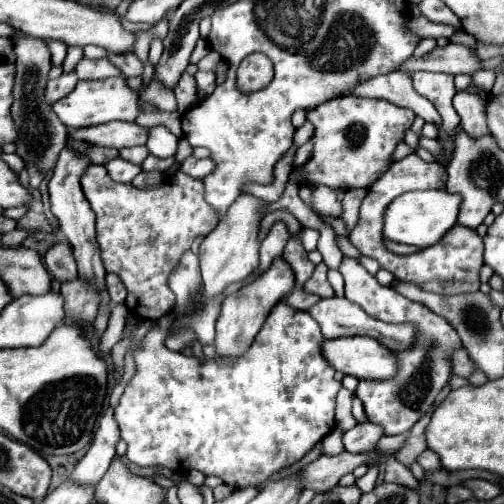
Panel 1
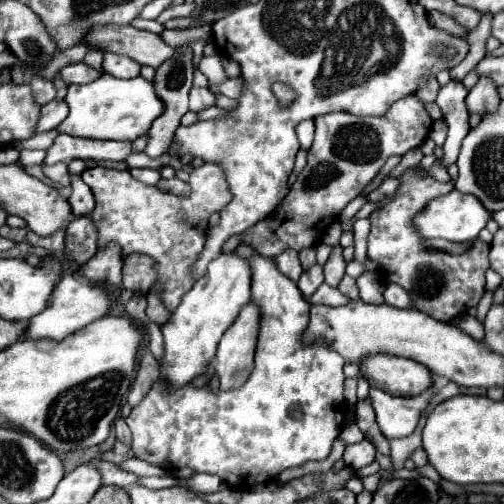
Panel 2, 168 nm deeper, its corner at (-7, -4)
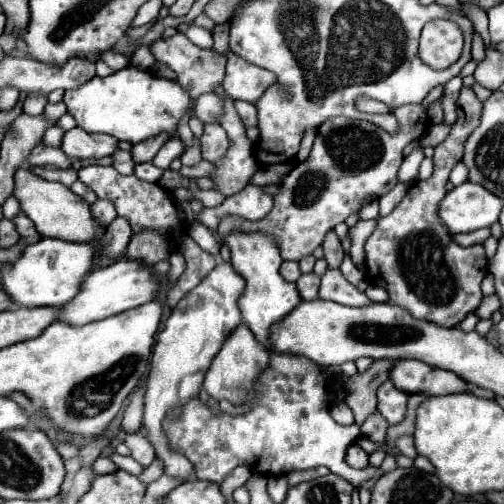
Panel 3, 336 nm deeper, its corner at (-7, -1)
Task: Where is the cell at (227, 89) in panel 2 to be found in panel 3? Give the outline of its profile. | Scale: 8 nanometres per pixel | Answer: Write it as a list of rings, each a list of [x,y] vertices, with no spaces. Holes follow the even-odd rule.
[[[229,54],[223,90],[233,100],[247,100],[253,104],[263,94],[263,90],[273,82],[275,82],[275,76],[271,72],[249,64],[237,54]]]

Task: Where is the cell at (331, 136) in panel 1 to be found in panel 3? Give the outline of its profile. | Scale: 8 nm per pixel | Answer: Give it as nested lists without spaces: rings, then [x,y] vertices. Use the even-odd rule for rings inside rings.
[[[406,104],[394,109],[393,114],[399,122],[399,132],[395,134],[367,120],[351,120],[345,116],[325,120],[317,130],[309,158],[285,176],[273,210],[259,222],[247,222],[237,216],[223,218],[217,230],[221,240],[231,232],[261,232],[277,240],[283,260],[297,262],[313,254],[329,230],[361,208],[367,194],[383,196],[397,184],[397,170],[403,162],[401,152],[411,140],[423,138],[429,118],[423,104]]]

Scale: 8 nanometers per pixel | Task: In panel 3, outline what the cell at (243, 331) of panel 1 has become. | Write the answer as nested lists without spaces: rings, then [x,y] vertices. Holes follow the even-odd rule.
[[[239,324],[235,330],[231,330],[227,340],[223,342],[223,348],[213,358],[211,368],[205,374],[203,388],[207,390],[209,396],[213,396],[217,400],[229,400],[235,404],[245,398],[253,380],[267,366],[267,362],[269,362],[269,352],[261,344],[255,342],[255,336],[251,334],[251,330],[245,324]]]

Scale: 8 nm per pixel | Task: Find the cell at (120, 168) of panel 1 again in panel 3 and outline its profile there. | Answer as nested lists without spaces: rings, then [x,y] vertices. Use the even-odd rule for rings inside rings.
[[[145,162],[145,164],[137,164],[135,166],[135,176],[145,180],[145,182],[159,182],[163,170],[159,170],[157,166],[153,166],[151,162]]]

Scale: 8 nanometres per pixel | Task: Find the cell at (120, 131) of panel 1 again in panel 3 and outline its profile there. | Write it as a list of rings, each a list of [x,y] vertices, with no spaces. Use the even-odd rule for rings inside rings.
[[[73,128],[65,132],[61,150],[70,159],[103,158],[113,156],[119,150],[119,140],[107,134],[87,134],[81,128]]]

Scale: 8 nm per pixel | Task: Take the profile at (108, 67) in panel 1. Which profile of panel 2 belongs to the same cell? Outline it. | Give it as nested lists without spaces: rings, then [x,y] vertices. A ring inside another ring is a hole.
[[[81,61],[81,63],[73,63],[73,65],[63,67],[57,75],[59,75],[67,85],[71,85],[71,83],[91,83],[91,81],[95,81],[95,79],[101,75],[101,71],[89,67],[89,65],[85,65],[85,63]]]

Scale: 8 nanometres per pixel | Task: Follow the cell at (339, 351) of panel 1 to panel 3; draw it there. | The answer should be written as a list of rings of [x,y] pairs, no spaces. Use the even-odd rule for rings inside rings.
[[[397,360],[389,372],[391,382],[407,394],[441,396],[465,392],[465,382],[449,370],[433,368],[419,360]]]

